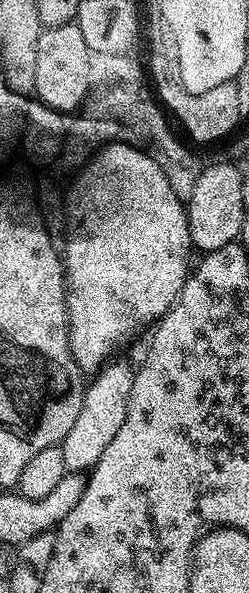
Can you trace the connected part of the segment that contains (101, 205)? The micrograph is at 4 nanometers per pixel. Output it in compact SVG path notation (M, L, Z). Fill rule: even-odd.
M107 144L84 165L83 171L73 188L73 201L67 204L63 241L65 305L69 311L71 354L82 373L93 374L106 363L105 356L113 348L127 343L145 327L156 325L167 314L191 271L189 252L194 251L194 246L186 205L171 190L159 162L129 144Z

